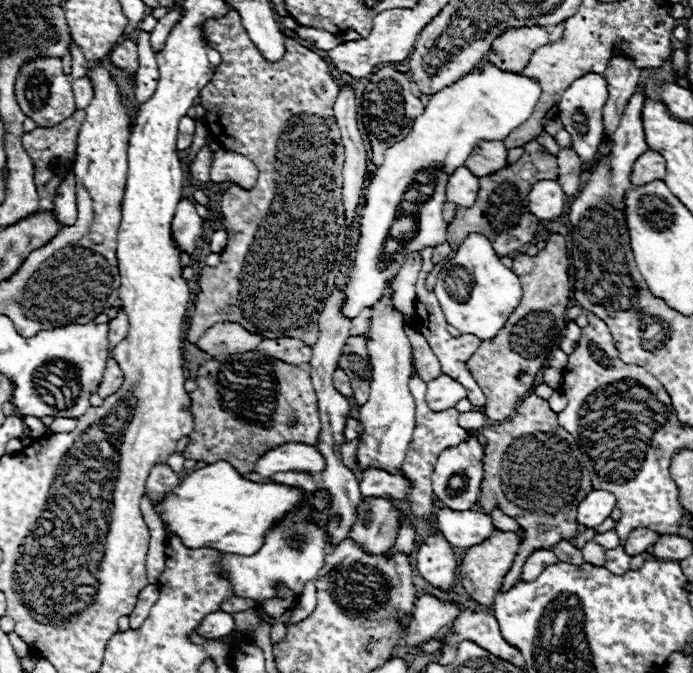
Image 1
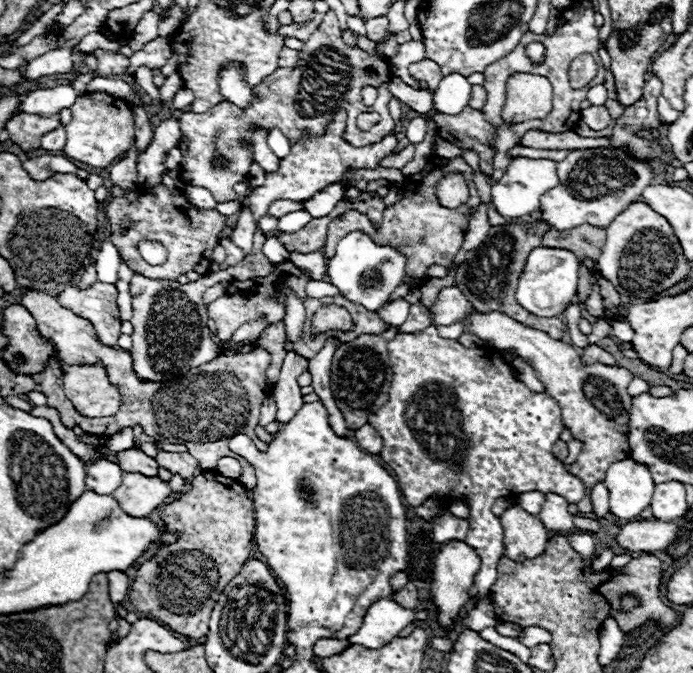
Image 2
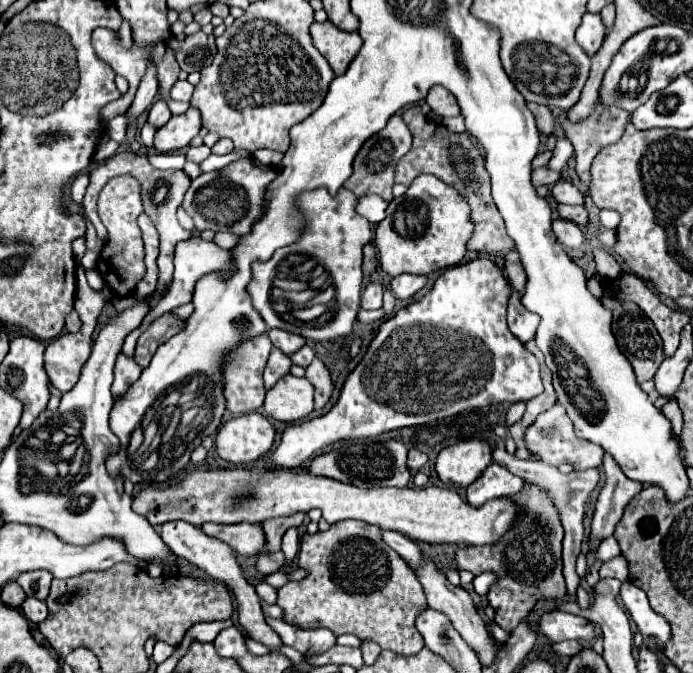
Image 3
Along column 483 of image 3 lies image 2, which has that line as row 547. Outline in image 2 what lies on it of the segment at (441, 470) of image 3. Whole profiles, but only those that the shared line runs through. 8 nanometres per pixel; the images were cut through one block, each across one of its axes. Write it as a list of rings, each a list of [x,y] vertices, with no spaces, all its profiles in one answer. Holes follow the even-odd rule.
[[[450,540],[446,542],[436,560],[434,560],[434,578],[432,578],[432,602],[438,608],[438,622],[444,626],[454,626],[456,624],[456,616],[460,614],[462,606],[470,600],[470,586],[474,584],[474,576],[480,570],[480,558],[476,554],[474,548],[470,548],[466,542],[460,540]]]

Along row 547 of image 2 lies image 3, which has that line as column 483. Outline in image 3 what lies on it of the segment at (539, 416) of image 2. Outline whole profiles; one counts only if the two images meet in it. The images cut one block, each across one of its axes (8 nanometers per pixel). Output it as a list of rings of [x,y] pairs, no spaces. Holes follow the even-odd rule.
[[[492,463],[466,488],[466,498],[478,508],[488,500],[518,494],[524,484],[526,482],[520,476],[514,476],[504,466]]]

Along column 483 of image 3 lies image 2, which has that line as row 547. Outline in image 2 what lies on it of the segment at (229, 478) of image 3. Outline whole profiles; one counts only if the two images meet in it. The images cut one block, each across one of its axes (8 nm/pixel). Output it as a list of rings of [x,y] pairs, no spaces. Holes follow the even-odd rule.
[[[512,506],[500,516],[500,522],[504,526],[504,554],[510,560],[528,560],[544,552],[548,530],[540,518],[528,514],[520,506]]]

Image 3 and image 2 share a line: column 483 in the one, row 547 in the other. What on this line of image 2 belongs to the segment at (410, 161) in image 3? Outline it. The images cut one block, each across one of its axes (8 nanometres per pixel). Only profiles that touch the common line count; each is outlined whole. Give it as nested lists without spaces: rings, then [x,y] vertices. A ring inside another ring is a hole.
[[[202,472],[190,480],[188,492],[180,494],[180,498],[164,506],[160,520],[168,532],[178,534],[180,538],[174,544],[158,546],[156,554],[138,566],[136,578],[130,586],[130,602],[136,606],[136,610],[164,622],[174,632],[188,638],[202,638],[208,634],[214,602],[226,584],[240,574],[242,566],[250,558],[250,552],[254,550],[254,502],[248,498],[248,492],[240,482],[230,480],[218,472]]]

